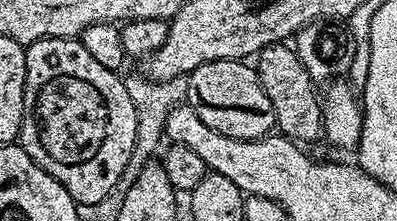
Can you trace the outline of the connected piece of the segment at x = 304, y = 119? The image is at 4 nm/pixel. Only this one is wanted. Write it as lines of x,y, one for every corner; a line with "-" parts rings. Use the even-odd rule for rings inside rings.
287,42
264,47
255,56
254,66
262,89
266,89
266,97
270,97
270,105
274,105
279,134
300,145
309,145
316,138
319,140
324,130
322,99
318,91
316,95
316,80
310,77
306,65
302,65
295,50

